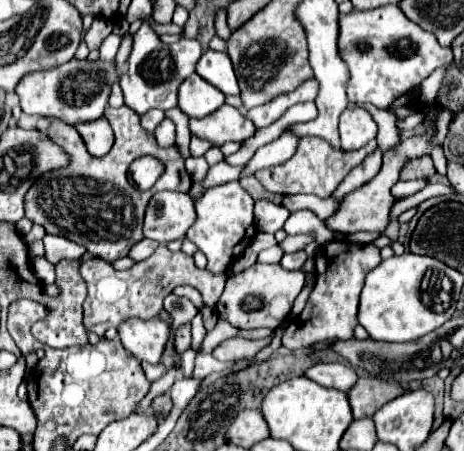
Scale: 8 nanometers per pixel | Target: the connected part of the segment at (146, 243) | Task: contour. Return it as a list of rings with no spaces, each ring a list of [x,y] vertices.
[[[143,238],[141,242],[137,242],[137,244],[129,250],[129,254],[127,254],[127,256],[129,256],[133,262],[141,262],[141,260],[147,260],[147,258],[155,252],[155,248],[157,248],[157,246],[159,246],[157,242]]]

